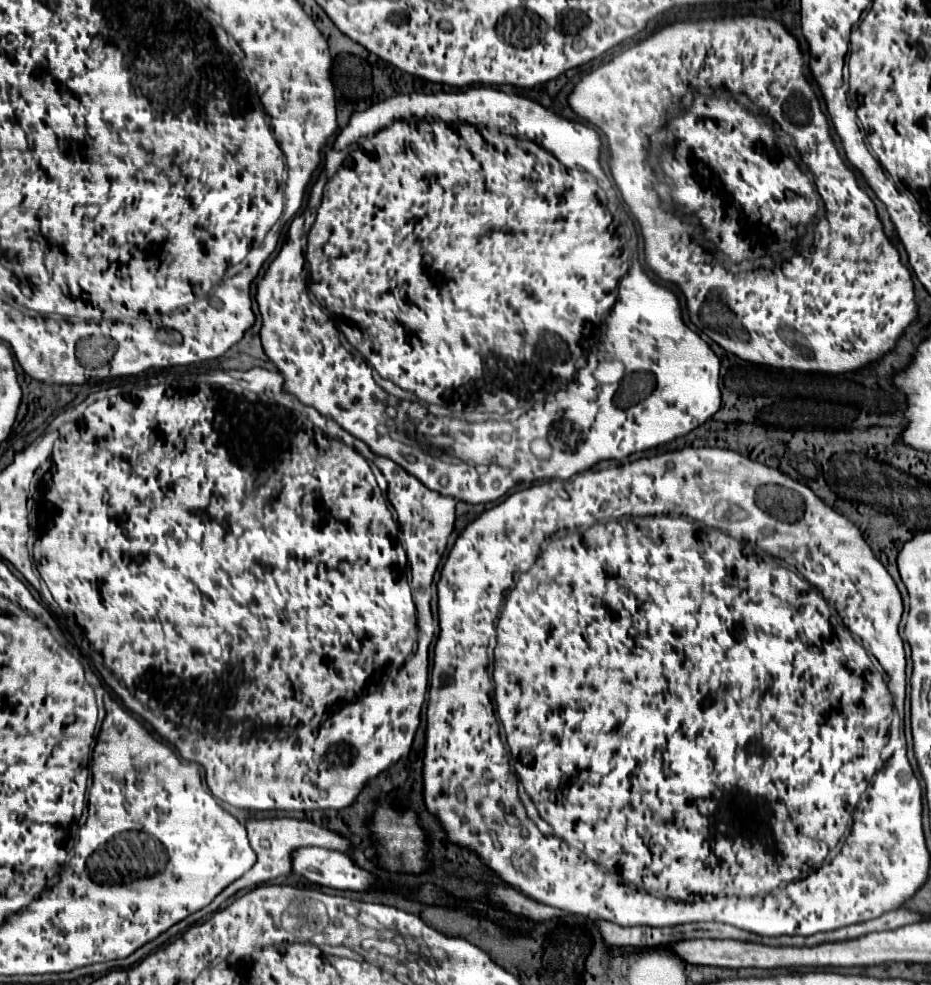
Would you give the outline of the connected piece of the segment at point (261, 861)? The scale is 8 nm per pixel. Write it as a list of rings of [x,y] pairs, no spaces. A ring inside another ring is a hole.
[[[267,818],[267,820],[249,820],[245,824],[247,832],[249,832],[249,842],[251,842],[251,848],[255,850],[257,854],[257,862],[253,864],[253,868],[243,874],[239,880],[235,880],[233,884],[229,884],[209,906],[207,910],[203,910],[205,914],[201,916],[209,916],[213,912],[217,912],[217,908],[231,896],[235,894],[237,890],[241,888],[249,888],[249,886],[255,886],[259,882],[267,882],[271,878],[279,878],[279,876],[287,876],[291,872],[291,852],[297,850],[297,848],[303,848],[303,846],[319,846],[319,848],[327,848],[327,850],[339,850],[339,852],[347,852],[351,848],[351,842],[343,836],[339,836],[337,832],[331,832],[327,828],[321,828],[313,822],[307,822],[307,820],[295,820],[295,818]]]

